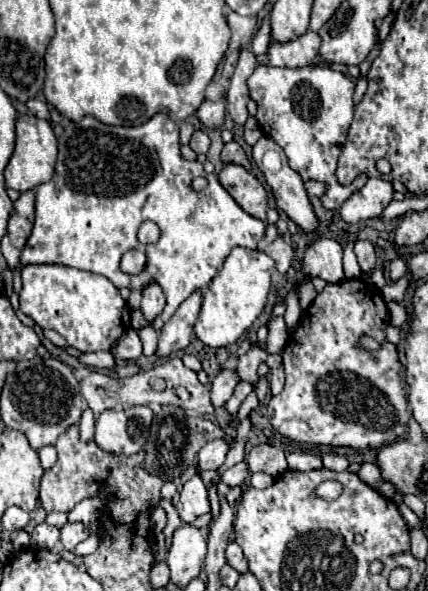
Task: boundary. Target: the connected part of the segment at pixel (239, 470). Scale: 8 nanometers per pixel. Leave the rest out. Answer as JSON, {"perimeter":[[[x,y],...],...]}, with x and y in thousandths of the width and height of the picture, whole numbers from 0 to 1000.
{"perimeter":[[[558,782],[558,785],[540,788],[535,795],[526,795],[521,805],[516,805],[516,812],[521,812],[535,826],[549,826],[549,822],[568,822],[572,812],[577,812],[577,805],[582,805],[577,785],[572,785],[572,782]]]}

